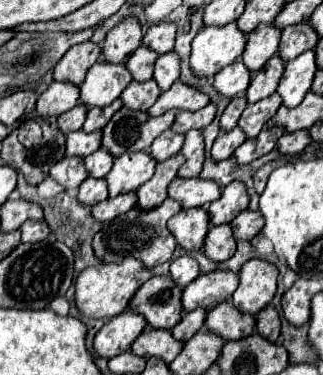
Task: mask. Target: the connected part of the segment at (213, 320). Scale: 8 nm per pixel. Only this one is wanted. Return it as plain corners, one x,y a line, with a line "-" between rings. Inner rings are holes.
223,301
207,311
205,327
229,341
237,341
255,331
255,317
243,315
231,301

